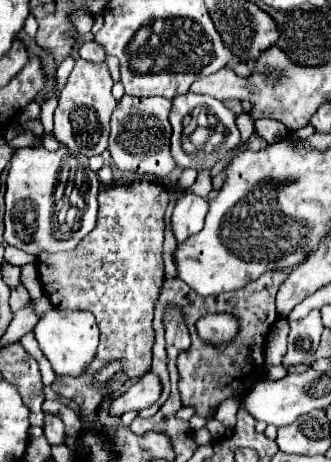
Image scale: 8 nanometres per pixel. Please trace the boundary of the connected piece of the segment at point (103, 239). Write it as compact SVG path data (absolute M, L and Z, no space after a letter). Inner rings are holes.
M134 180L128 184L108 186L102 188L98 194L98 220L96 228L82 238L82 242L70 250L70 252L40 252L38 256L38 272L42 280L42 288L52 302L52 306L58 308L72 308L72 310L88 310L94 314L98 328L100 328L100 346L96 350L96 358L86 368L86 372L78 378L74 376L56 376L50 388L66 398L72 398L78 408L80 416L90 416L96 412L98 402L102 400L102 392L94 390L90 386L90 378L94 372L98 372L102 366L114 360L124 362L124 374L118 378L116 384L112 384L112 394L116 394L122 388L124 380L140 378L150 370L152 364L152 346L154 346L154 328L152 328L152 314L154 314L154 302L158 298L158 290L164 280L164 262L162 262L162 240L164 240L164 210L168 206L168 194L166 186L150 180Z

